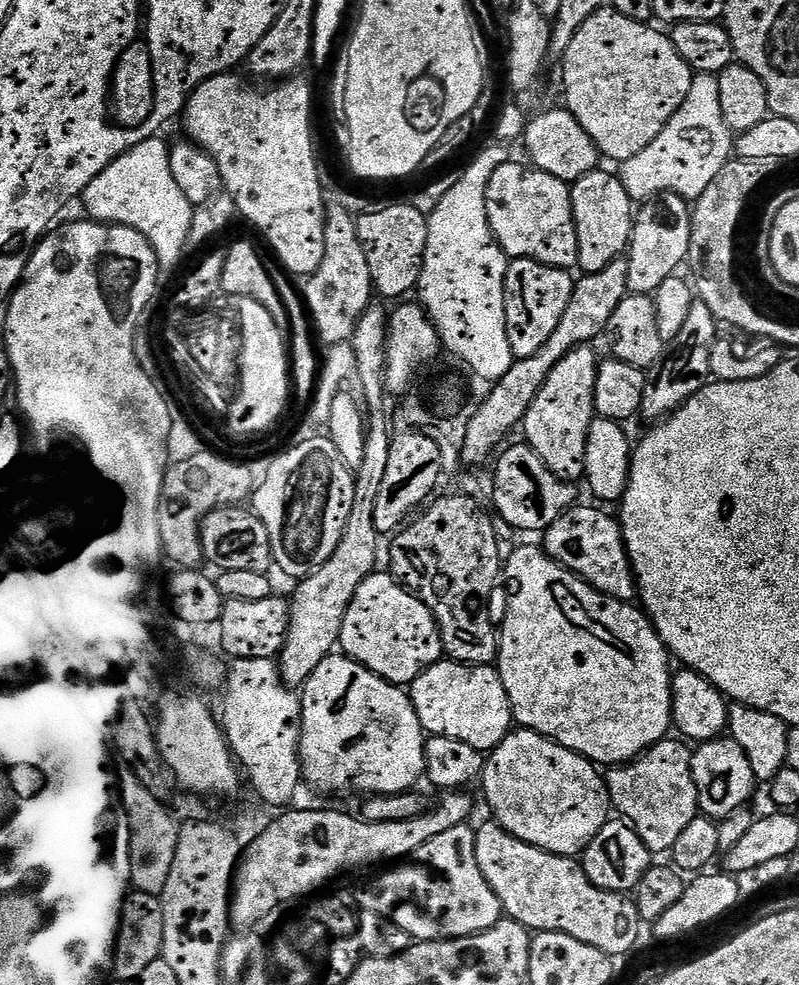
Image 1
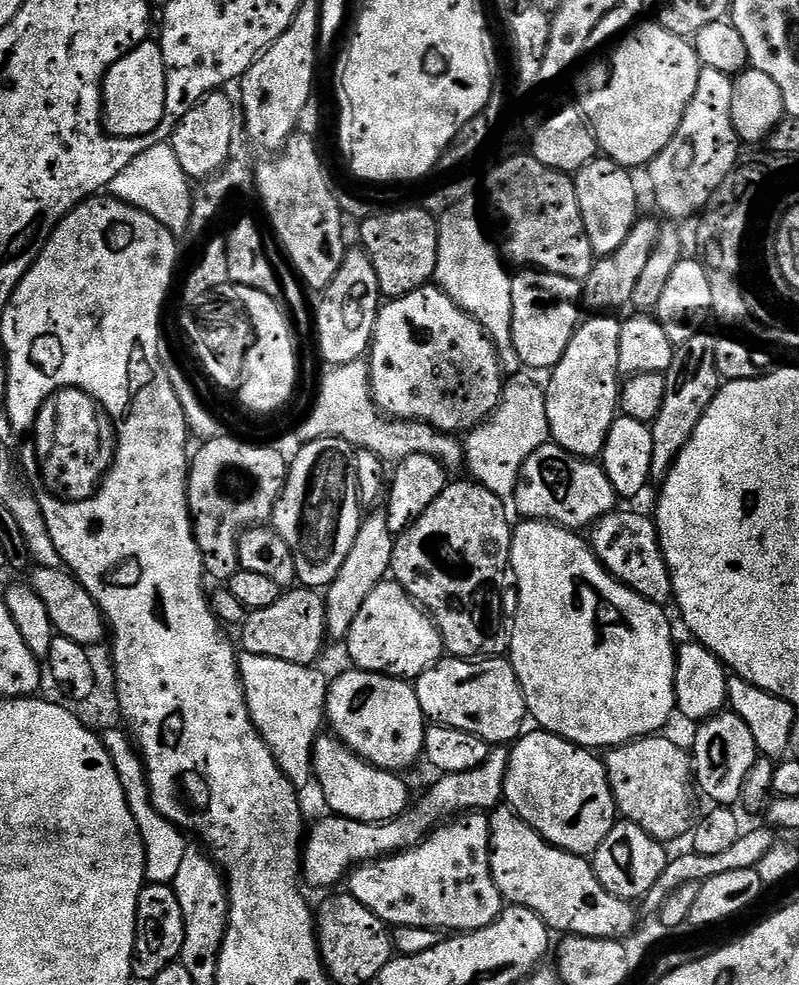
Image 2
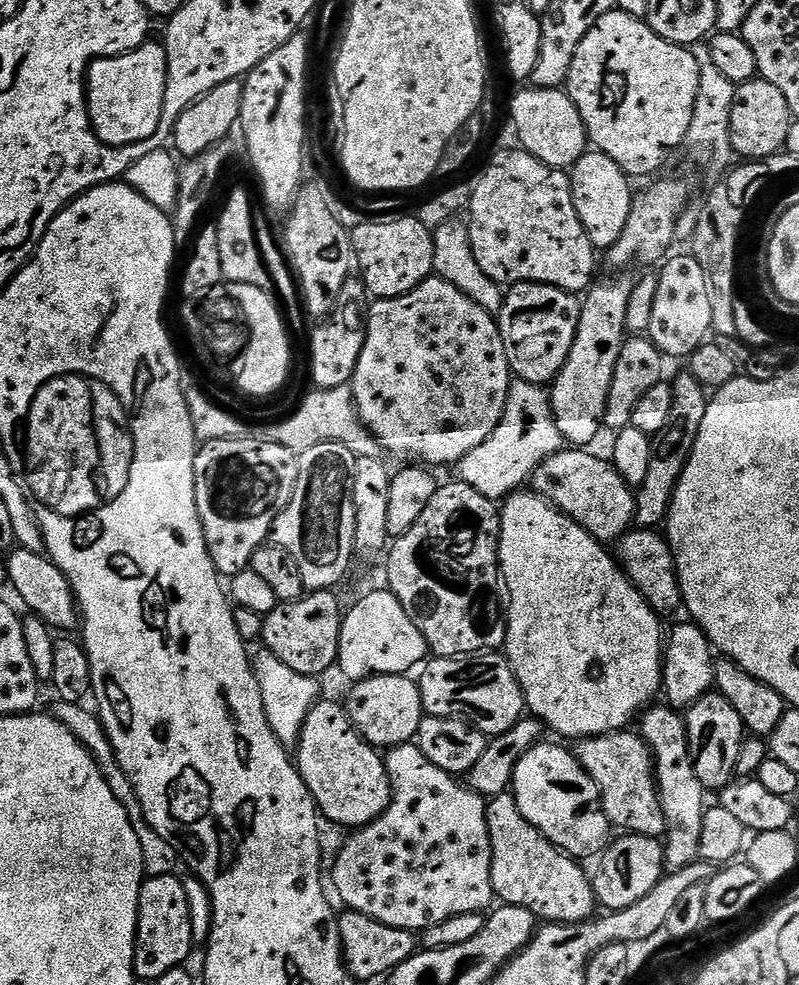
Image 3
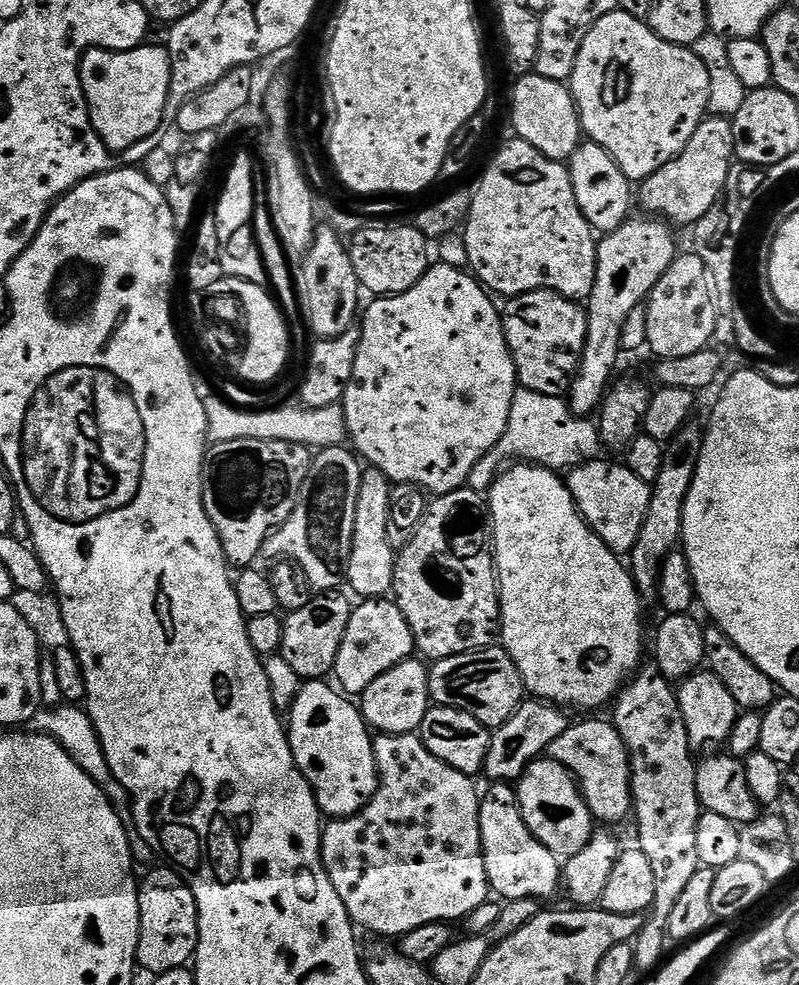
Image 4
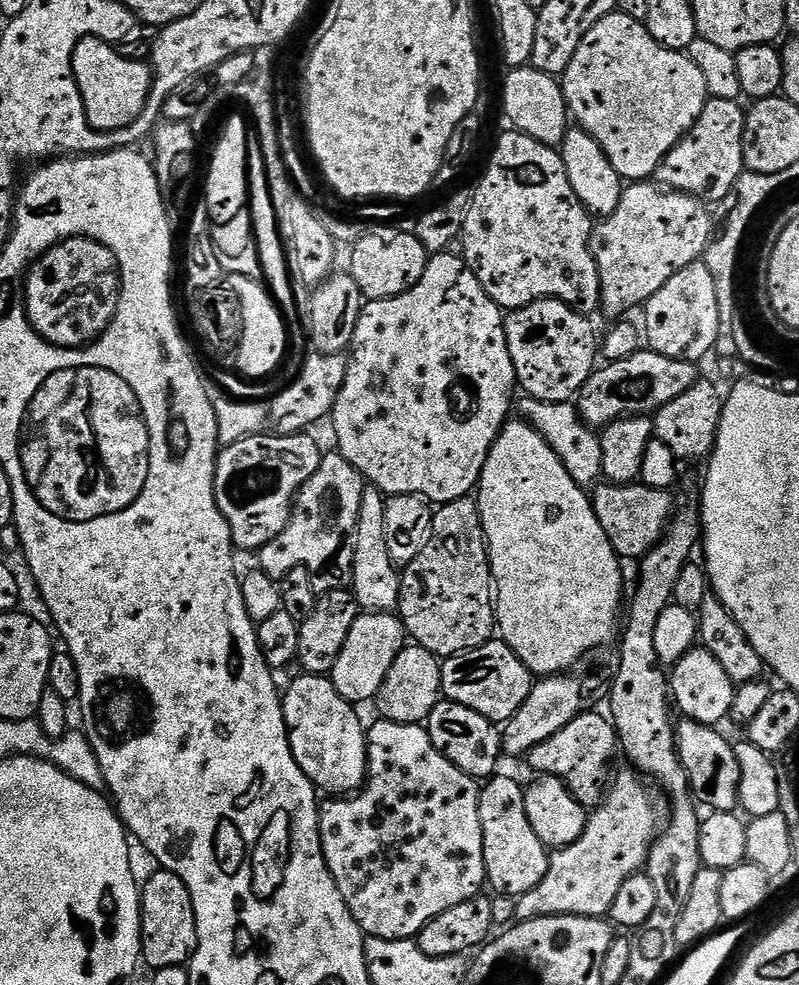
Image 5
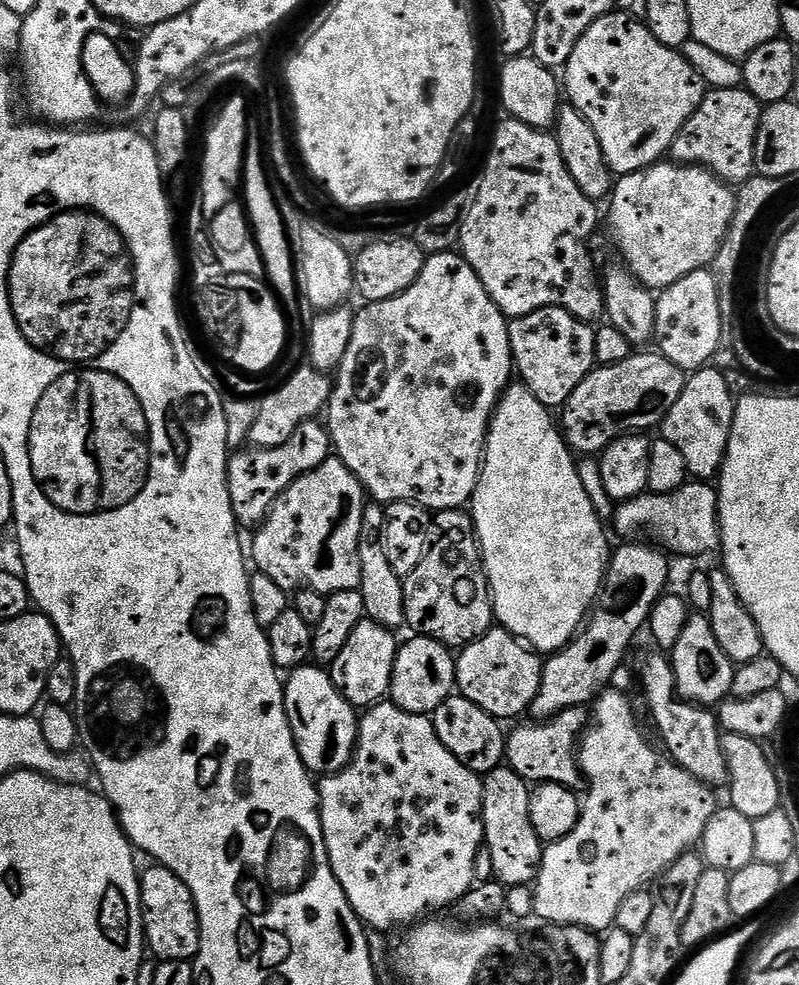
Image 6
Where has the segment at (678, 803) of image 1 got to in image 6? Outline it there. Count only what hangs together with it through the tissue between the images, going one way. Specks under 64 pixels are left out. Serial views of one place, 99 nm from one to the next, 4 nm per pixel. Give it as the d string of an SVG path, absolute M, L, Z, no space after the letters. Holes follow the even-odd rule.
M584 706L567 708L549 720L527 723L520 724L513 732L507 733L504 746L507 767L512 768L532 786L561 784L573 790L579 789L582 773L578 759L578 741L590 723L589 709Z

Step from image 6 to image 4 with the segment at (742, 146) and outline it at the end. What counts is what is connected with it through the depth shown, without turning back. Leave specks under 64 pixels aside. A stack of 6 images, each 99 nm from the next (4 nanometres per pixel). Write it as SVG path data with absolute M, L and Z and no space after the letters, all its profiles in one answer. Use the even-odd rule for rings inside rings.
M709 115L698 126L698 130L694 130L694 138L686 142L686 150L682 150L682 154L666 162L666 166L654 170L650 178L639 181L639 207L641 204L648 211L645 213L659 214L673 225L696 226L700 219L713 211L711 208L716 203L721 203L733 163L732 121L722 116Z

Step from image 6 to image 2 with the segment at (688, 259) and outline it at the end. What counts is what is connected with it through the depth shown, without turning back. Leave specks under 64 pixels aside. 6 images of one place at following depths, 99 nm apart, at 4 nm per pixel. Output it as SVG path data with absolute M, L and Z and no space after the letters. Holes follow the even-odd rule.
M592 314L577 327L566 354L551 369L543 389L551 443L581 458L603 453L610 426L618 415L622 373L618 366L621 321L612 314Z

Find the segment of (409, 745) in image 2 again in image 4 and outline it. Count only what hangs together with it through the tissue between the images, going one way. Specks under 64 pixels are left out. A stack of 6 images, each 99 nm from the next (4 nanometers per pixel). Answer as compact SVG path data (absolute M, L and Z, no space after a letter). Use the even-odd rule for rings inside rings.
M409 658L398 666L386 670L386 674L374 678L374 682L370 682L370 686L366 686L366 690L358 696L358 707L369 729L390 736L415 733L420 727L422 718L426 718L430 707L429 671L429 665L423 659Z

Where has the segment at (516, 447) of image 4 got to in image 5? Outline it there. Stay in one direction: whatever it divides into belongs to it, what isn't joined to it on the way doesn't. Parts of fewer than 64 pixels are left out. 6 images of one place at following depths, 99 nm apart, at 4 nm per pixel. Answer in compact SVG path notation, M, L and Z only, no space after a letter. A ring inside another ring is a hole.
M525 397L518 406L519 412L529 424L542 433L547 444L558 454L560 461L566 466L567 472L574 478L577 485L583 488L593 487L603 475L602 446L599 433L585 424L575 403L548 403Z

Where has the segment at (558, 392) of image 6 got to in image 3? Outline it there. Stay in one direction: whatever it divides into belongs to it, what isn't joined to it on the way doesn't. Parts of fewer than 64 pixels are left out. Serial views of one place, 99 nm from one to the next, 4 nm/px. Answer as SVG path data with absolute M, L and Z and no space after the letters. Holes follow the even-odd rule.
M514 284L504 292L498 323L502 342L506 346L508 365L512 367L515 379L541 386L551 385L562 366L566 366L566 358L570 358L570 346L574 346L574 338L578 334L581 307L581 301L573 293L563 292L561 288L549 284Z

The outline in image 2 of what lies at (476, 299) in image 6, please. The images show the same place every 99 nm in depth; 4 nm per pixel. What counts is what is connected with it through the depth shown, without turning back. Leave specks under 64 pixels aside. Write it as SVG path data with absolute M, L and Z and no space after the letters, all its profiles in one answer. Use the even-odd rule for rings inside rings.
M425 286L405 296L389 299L376 314L376 325L372 331L370 351L366 357L369 384L372 387L372 401L385 416L394 420L417 420L423 424L434 426L443 432L467 434L477 425L492 416L499 405L500 395L506 383L505 373L500 366L500 356L492 344L492 339L482 330L482 326L474 318L463 312L439 286Z

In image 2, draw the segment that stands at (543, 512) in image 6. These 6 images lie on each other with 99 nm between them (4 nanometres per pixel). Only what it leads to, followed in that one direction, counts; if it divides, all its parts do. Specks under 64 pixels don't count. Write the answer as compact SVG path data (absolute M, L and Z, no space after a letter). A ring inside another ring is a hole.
M524 520L512 529L512 559L510 576L516 579L516 617L510 620L510 639L507 655L514 674L520 683L524 701L528 707L528 716L536 719L541 729L568 740L579 748L589 750L611 750L629 744L632 740L641 740L644 736L663 733L668 719L676 712L676 695L674 694L674 674L676 673L676 649L672 644L672 628L668 625L668 616L661 605L642 598L637 592L631 592L622 582L618 582L600 564L600 559L592 551L592 545L583 535L571 528L562 528L546 520Z

